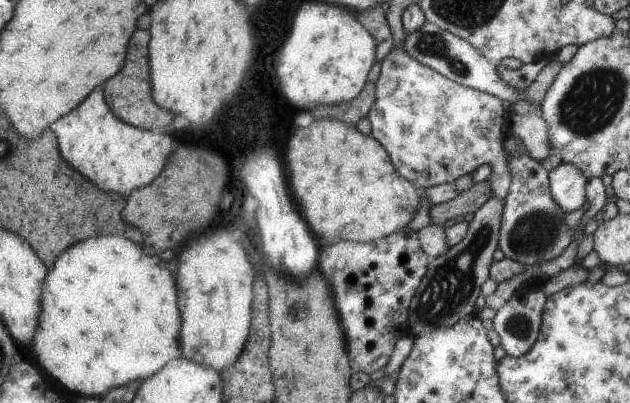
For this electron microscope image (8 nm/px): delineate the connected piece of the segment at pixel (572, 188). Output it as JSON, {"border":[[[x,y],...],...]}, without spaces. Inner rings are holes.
{"border":[[[561,161],[549,172],[549,176],[551,194],[565,213],[583,206],[587,200],[586,186],[589,179],[578,166]]]}

